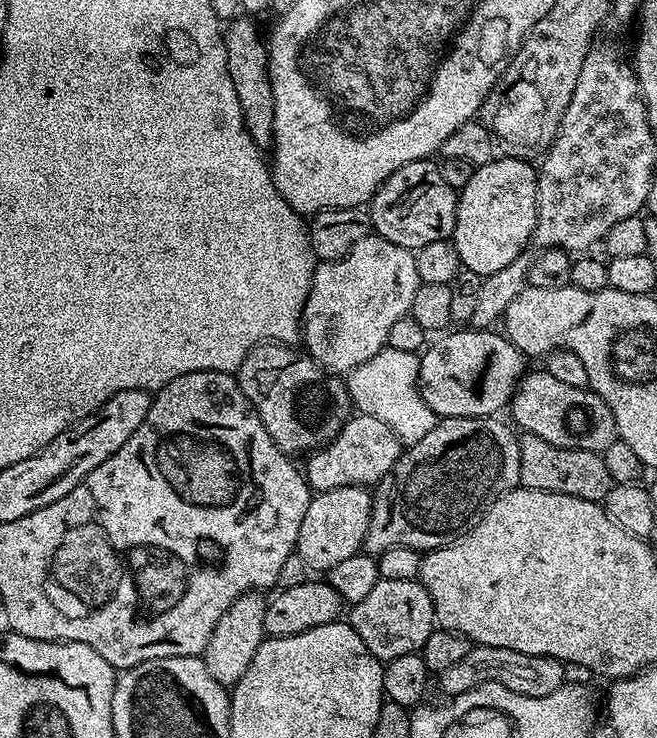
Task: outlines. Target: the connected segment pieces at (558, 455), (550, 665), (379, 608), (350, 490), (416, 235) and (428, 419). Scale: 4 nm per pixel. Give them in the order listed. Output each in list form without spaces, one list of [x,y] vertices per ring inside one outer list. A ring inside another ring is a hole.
[[[527,434],[519,437],[520,441],[520,484],[539,492],[570,494],[574,498],[586,498],[602,502],[611,490],[613,482],[606,470],[603,455],[577,448],[559,448],[542,442],[542,438]]]
[[[478,644],[471,648],[450,670],[439,673],[440,688],[448,698],[462,694],[466,690],[474,690],[482,682],[502,682],[510,690],[518,694],[526,694],[534,698],[542,698],[546,694],[554,694],[566,683],[566,665],[562,660],[555,660],[549,656],[535,656],[534,654],[518,654],[518,650],[506,650],[502,646],[486,646]]]
[[[380,579],[362,602],[351,605],[350,612],[350,623],[358,638],[362,638],[362,642],[366,642],[366,650],[382,662],[402,658],[402,654],[419,653],[426,638],[430,638],[437,627],[432,599],[419,579],[406,582]]]
[[[338,486],[313,495],[310,506],[306,506],[306,518],[302,518],[302,526],[298,526],[295,550],[313,573],[326,574],[338,566],[338,562],[363,549],[372,517],[372,498],[373,493],[364,486]]]
[[[431,159],[419,160],[418,162],[406,162],[382,186],[373,194],[370,201],[370,215],[375,235],[386,238],[403,248],[413,250],[428,245],[430,242],[442,242],[449,239],[456,225],[456,201],[457,189],[446,186],[442,179],[439,163]]]
[[[385,346],[362,366],[350,374],[350,388],[354,393],[354,408],[361,416],[378,418],[386,422],[390,430],[399,438],[401,445],[407,446],[426,438],[434,430],[438,417],[420,396],[420,356]]]

